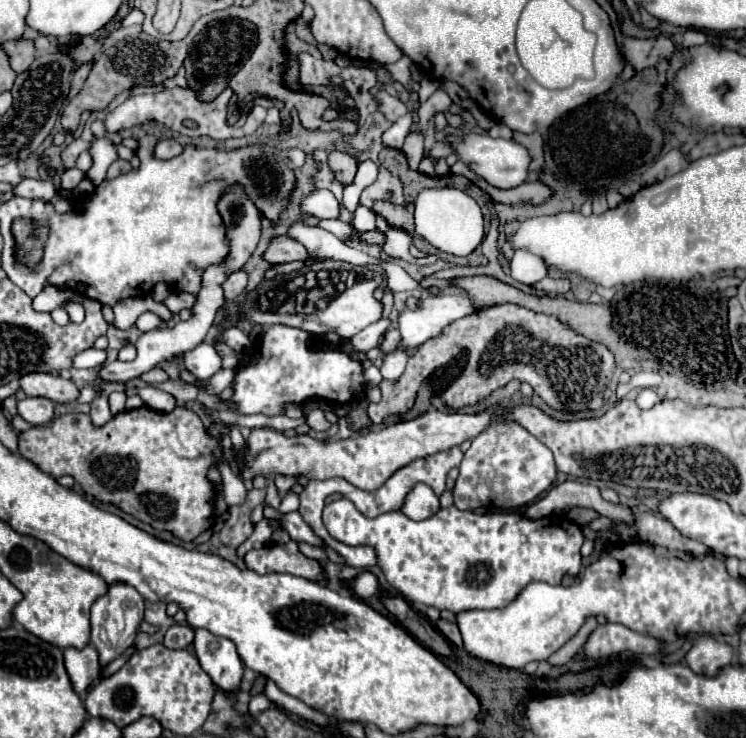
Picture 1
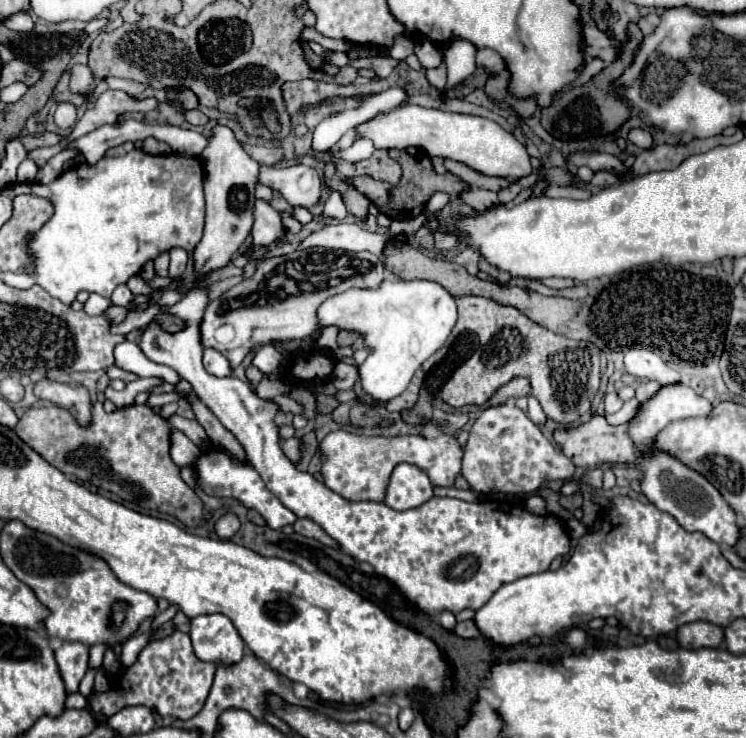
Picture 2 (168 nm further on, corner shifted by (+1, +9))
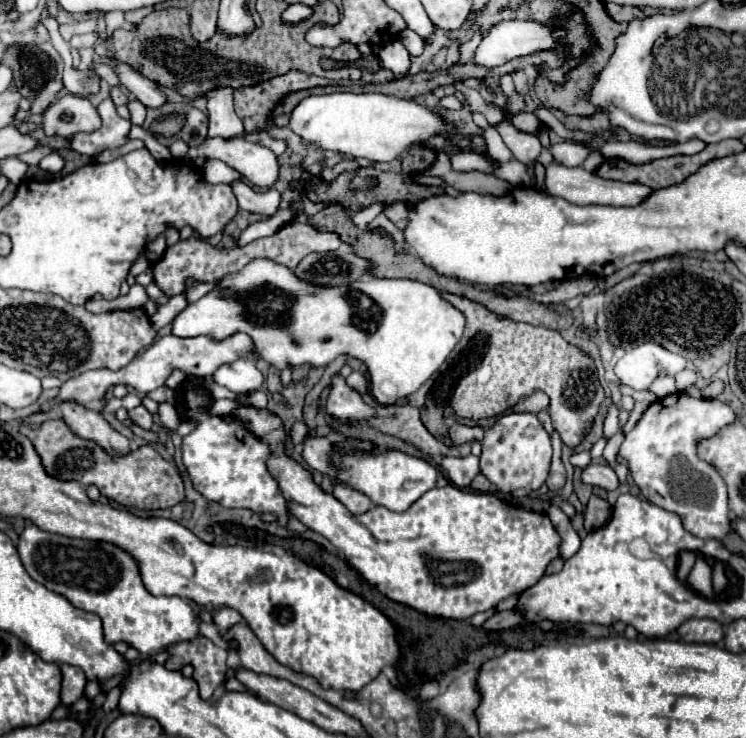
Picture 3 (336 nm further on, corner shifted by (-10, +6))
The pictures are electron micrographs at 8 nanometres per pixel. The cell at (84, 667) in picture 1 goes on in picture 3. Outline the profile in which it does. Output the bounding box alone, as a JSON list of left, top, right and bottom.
[61,665,85,705]

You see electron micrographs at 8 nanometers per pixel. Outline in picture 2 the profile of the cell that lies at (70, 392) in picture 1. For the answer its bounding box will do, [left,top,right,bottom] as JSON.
[34,378,92,426]

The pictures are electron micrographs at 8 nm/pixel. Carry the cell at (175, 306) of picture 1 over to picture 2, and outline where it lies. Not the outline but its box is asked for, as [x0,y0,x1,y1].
[126,275,155,295]

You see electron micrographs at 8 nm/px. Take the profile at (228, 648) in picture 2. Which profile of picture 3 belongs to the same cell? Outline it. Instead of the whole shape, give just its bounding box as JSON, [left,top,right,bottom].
[213,607,243,635]

